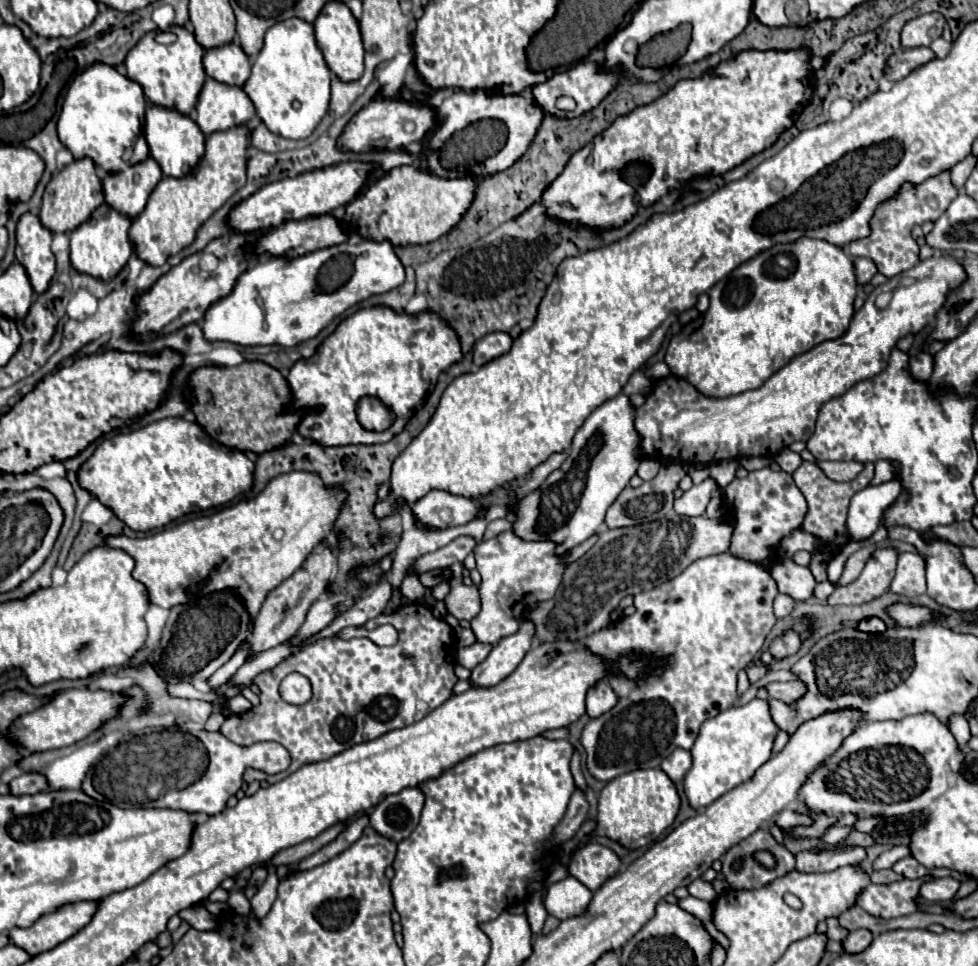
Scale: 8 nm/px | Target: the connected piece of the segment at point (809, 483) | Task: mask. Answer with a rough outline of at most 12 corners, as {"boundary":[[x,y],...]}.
{"boundary":[[804,462],[792,474],[808,502],[804,530],[822,542],[812,554],[816,582],[848,536],[850,498],[874,464],[850,482],[830,480]]}

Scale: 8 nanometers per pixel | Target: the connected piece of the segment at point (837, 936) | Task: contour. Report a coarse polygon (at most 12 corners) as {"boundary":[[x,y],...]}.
{"boundary":[[836,918],[826,920],[830,942],[840,944],[849,931]]}

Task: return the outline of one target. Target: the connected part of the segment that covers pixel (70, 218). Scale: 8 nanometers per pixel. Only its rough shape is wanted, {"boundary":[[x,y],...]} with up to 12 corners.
{"boundary":[[90,158],[54,176],[40,222],[72,232],[104,204]]}

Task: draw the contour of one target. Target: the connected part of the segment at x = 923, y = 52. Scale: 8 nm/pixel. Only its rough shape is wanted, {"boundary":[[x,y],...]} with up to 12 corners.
{"boundary":[[908,48],[888,58],[884,76],[902,80],[934,58],[930,48]]}

